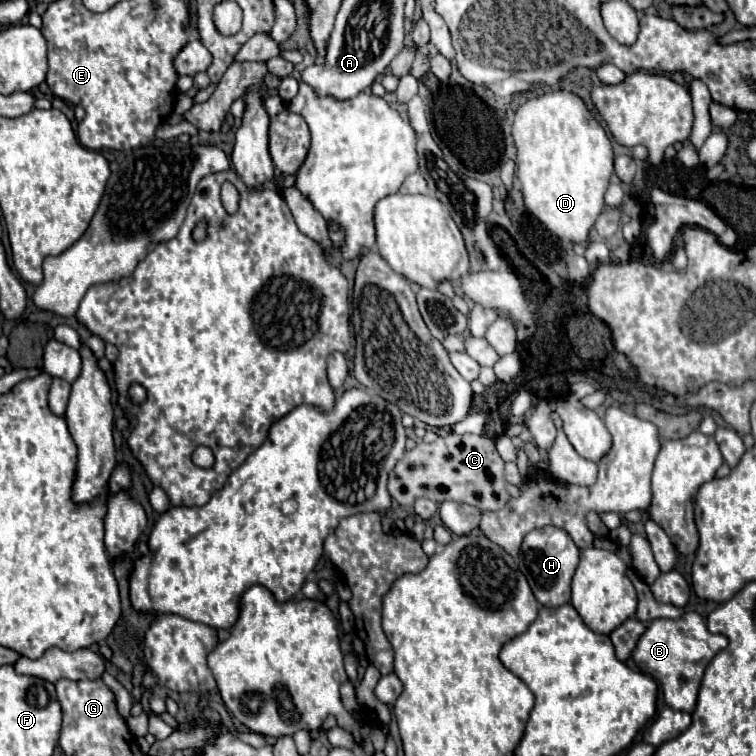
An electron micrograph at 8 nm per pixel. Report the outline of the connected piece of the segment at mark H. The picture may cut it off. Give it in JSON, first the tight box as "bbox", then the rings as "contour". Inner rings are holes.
{"bbox":[518,527,578,607],"contour":[[[542,527],[530,531],[522,543],[518,567],[528,579],[528,585],[540,605],[558,607],[570,603],[570,583],[578,567],[578,547],[574,545],[566,531],[558,527]]]}

